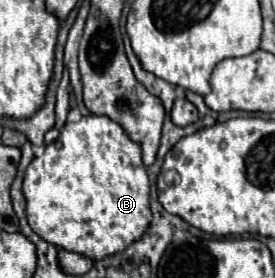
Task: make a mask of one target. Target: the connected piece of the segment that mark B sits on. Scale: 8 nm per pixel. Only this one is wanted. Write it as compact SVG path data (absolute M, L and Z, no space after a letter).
M87 115L77 123L67 121L61 135L45 145L45 153L29 163L23 177L29 227L43 241L87 255L95 261L123 251L143 235L151 221L150 192L149 177L141 161L141 145L131 141L125 129L105 115Z

